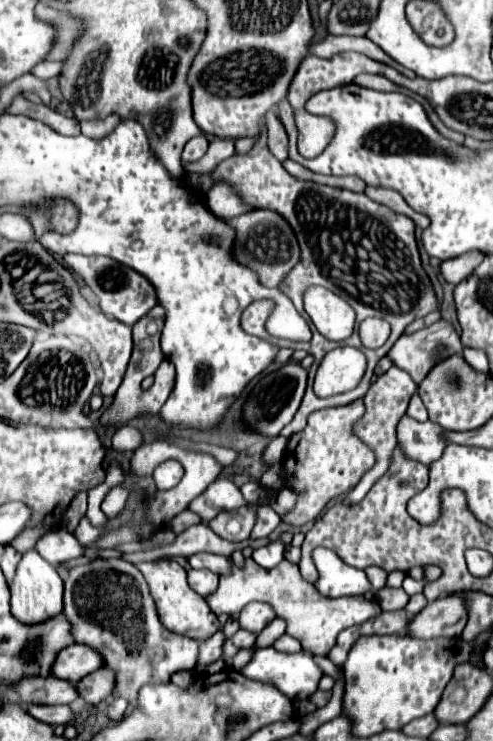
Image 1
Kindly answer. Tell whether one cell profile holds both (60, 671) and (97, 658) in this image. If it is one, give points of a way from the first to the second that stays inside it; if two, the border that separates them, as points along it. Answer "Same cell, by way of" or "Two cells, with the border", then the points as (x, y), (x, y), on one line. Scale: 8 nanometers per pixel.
Same cell, by way of (79, 668)

